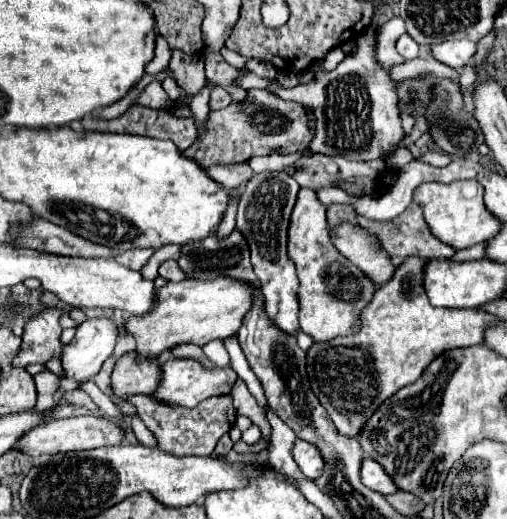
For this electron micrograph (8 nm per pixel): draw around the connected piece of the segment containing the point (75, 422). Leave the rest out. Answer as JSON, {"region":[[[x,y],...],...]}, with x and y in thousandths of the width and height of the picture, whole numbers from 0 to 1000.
{"region":[[[154,802],[154,805],[130,805],[130,809],[99,809],[91,817],[79,817],[55,836],[47,836],[32,852],[32,867],[43,875],[55,875],[63,882],[87,879],[87,875],[114,875],[114,871],[154,871],[154,867],[181,867],[197,859],[225,859],[237,855],[245,844],[245,832],[233,817],[209,805],[189,802]]]}

